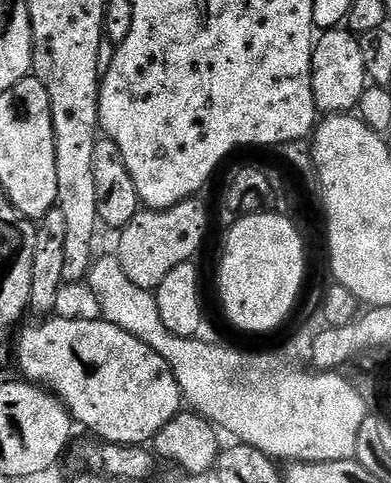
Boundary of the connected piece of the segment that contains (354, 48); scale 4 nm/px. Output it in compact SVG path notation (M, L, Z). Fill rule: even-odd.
M346 28L322 31L313 42L311 75L316 111L327 116L351 114L358 107L359 101L362 100L363 94L369 87L365 60L361 56L361 44L358 37Z

